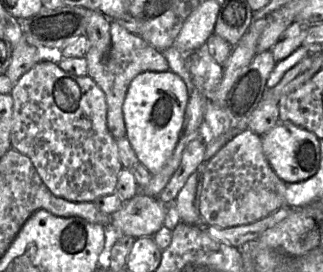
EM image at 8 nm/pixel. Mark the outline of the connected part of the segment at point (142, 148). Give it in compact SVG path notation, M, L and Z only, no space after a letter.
M171 70L143 72L132 80L122 108L126 137L151 175L157 174L172 155L183 127L188 101L186 85Z

